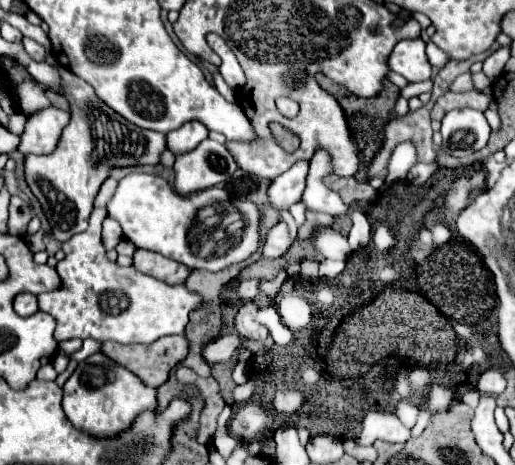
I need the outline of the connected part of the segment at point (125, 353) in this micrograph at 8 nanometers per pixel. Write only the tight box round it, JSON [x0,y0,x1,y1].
[100,336,188,388]

